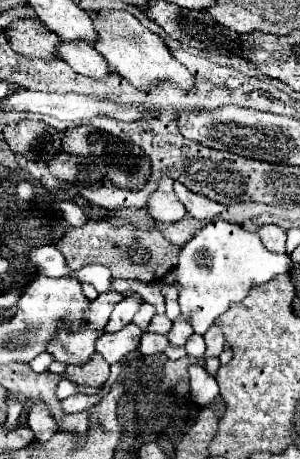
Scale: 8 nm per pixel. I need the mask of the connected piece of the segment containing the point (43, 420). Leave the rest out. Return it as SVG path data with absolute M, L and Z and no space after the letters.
M40 405L28 413L28 427L34 431L34 437L38 443L46 441L50 435L56 433L56 421L52 419L50 411Z

